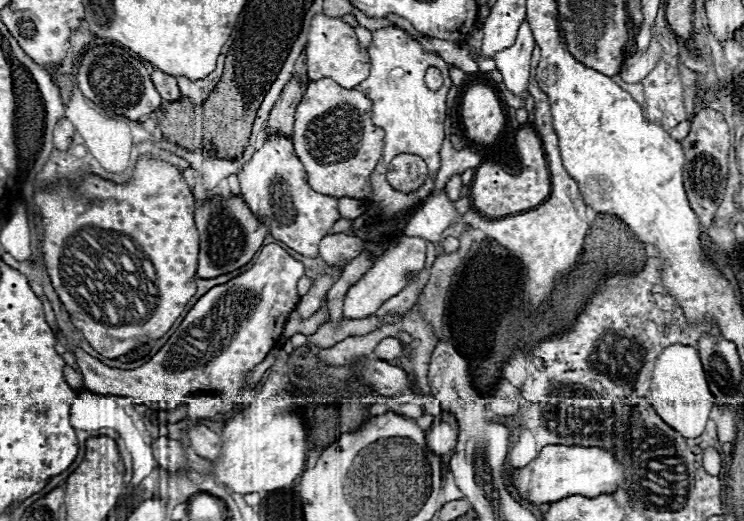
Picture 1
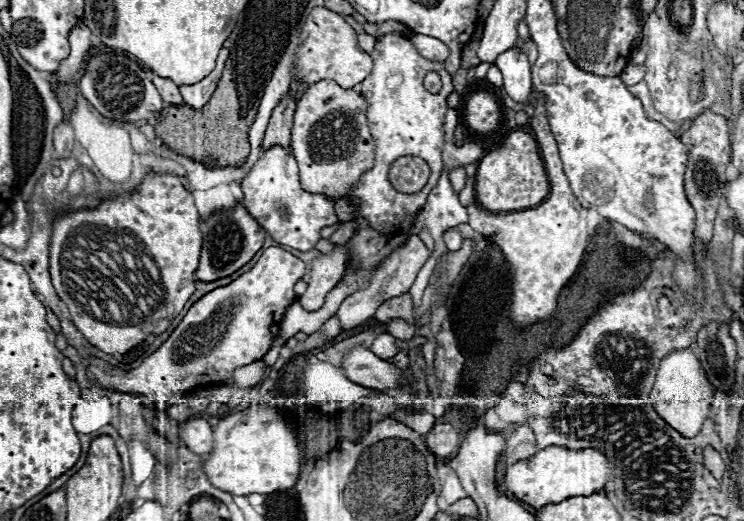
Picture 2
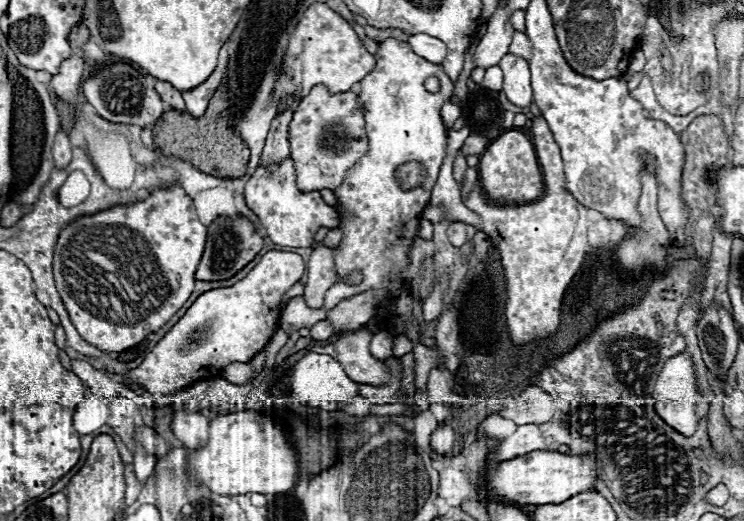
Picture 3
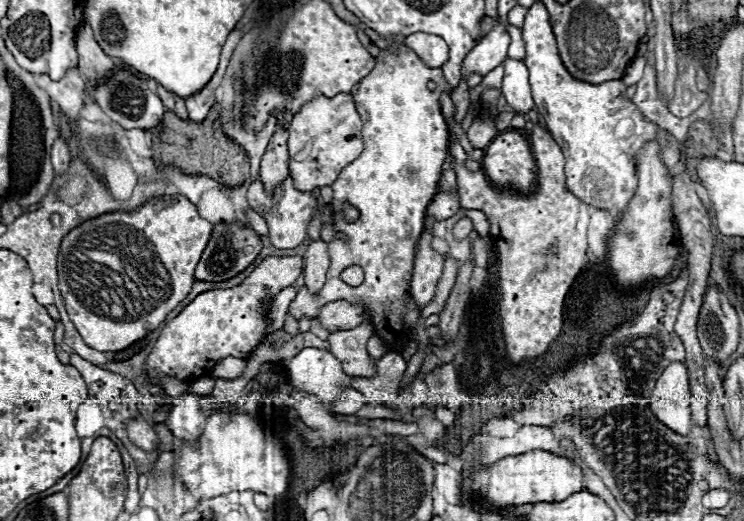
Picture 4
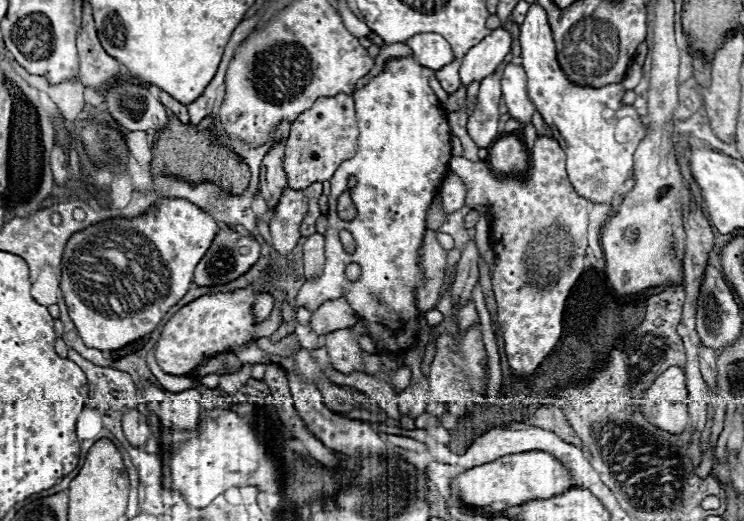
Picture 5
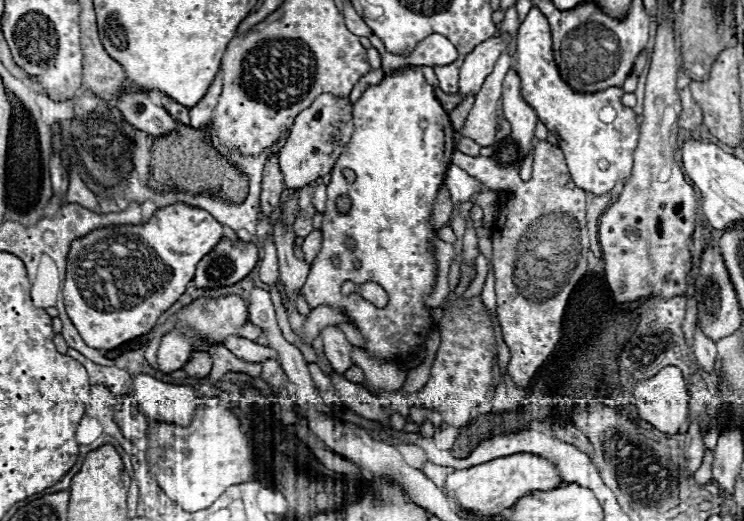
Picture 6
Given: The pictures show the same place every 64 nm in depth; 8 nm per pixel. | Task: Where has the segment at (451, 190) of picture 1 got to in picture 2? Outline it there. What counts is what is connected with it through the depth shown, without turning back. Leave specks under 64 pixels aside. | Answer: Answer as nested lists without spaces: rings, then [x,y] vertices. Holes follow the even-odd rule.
[[[456,168],[456,170],[452,170],[448,178],[450,178],[450,184],[452,184],[452,188],[454,188],[454,192],[456,192],[456,194],[458,194],[458,192],[464,188],[464,184],[466,184],[464,168]]]

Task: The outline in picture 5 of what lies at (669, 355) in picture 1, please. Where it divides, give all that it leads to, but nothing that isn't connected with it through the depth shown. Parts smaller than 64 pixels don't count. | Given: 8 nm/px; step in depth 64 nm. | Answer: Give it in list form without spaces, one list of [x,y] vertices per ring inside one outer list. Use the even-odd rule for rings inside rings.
[[[678,366],[664,370],[646,390],[638,406],[658,428],[682,434],[688,428],[688,390],[684,370]]]

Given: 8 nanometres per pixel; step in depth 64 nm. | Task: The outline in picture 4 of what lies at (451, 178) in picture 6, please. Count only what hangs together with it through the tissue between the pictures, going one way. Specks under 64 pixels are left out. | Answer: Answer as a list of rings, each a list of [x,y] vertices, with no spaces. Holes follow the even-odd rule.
[[[436,194],[436,198],[428,204],[426,216],[436,220],[446,220],[458,212],[458,194]]]

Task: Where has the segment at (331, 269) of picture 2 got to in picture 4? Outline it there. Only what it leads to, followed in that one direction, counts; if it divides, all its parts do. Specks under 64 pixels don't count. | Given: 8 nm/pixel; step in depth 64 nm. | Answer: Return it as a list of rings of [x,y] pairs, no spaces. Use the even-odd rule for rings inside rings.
[[[310,242],[308,250],[304,254],[304,280],[306,288],[316,294],[326,284],[326,274],[330,268],[330,256],[326,242]]]

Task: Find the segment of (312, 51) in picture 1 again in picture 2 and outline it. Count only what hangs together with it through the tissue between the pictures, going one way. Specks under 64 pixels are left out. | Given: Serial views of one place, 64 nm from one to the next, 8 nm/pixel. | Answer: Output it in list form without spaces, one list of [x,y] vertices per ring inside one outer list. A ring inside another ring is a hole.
[[[328,8],[312,10],[302,28],[300,40],[302,42],[296,50],[292,76],[304,78],[308,84],[314,84],[318,80],[336,80],[342,88],[352,88],[360,84],[372,70],[372,58],[364,50],[360,50],[356,32],[346,24],[346,20],[340,14]]]

